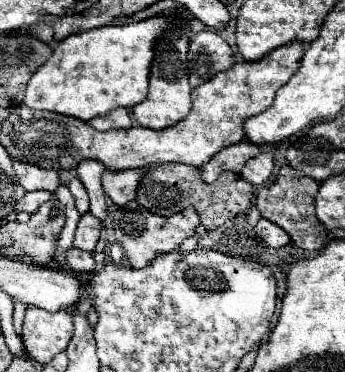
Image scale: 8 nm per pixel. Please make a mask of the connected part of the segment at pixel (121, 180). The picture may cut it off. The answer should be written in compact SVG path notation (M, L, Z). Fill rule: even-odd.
M104 170L102 190L116 206L124 206L136 198L136 186L142 174L144 170L122 170L122 172Z

